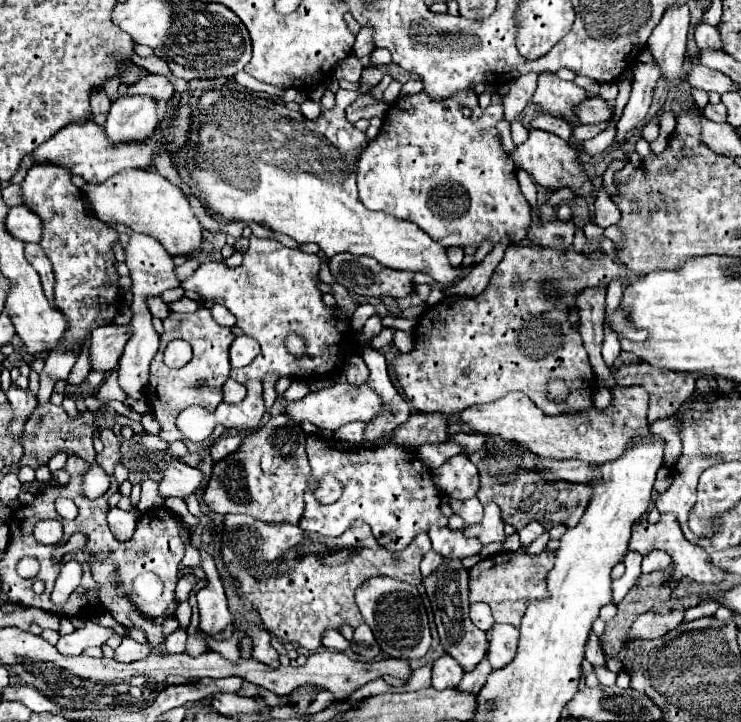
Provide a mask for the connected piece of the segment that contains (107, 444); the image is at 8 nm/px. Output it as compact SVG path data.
M101 430L101 442L103 442L103 450L97 452L95 460L97 464L111 476L111 484L113 484L113 466L119 464L119 438L113 434L113 430Z

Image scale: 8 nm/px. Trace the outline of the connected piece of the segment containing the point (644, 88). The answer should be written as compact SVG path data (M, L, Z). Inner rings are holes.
M655 62L637 64L633 72L635 72L635 78L633 78L631 96L623 110L623 116L617 120L617 140L625 138L647 116L651 98L653 98L653 88L655 88L655 82L659 80Z

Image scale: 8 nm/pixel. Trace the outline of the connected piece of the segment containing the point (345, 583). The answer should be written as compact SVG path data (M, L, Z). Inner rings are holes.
M241 514L225 516L221 542L223 542L221 546L223 560L227 568L231 570L231 574L239 580L237 594L241 594L253 604L253 608L259 612L263 620L263 628L275 634L277 638L281 638L283 642L295 642L307 650L317 650L327 630L341 630L343 624L357 628L363 622L353 594L355 594L355 588L361 586L365 580L373 576L389 576L389 578L419 586L423 582L419 564L423 556L431 550L429 536L419 534L417 540L413 540L405 550L391 552L373 538L371 528L365 522L353 524L337 538L325 538L319 534L309 534L293 524L265 524L261 520L247 518Z

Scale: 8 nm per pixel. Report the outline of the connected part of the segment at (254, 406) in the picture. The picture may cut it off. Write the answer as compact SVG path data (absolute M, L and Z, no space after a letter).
M249 382L247 386L247 396L239 404L219 404L219 424L225 428L235 428L235 430L257 430L261 426L261 418L265 414L263 408L263 386L259 382Z

